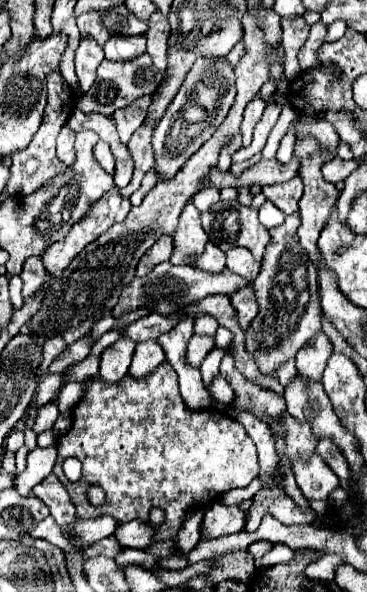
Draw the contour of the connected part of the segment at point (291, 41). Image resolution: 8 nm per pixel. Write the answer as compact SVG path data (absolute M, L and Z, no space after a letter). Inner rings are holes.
M297 18L295 22L283 20L283 50L285 50L285 76L287 80L295 80L301 72L297 62L297 52L305 44L309 34L309 26L303 18Z

